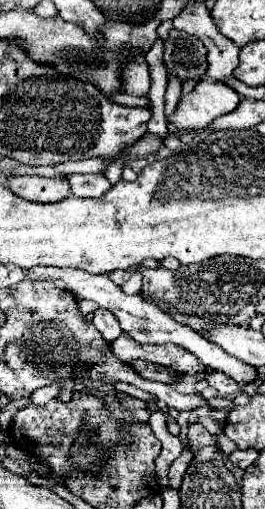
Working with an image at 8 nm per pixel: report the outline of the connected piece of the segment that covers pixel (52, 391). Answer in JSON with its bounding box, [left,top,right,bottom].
[31,383,61,405]

